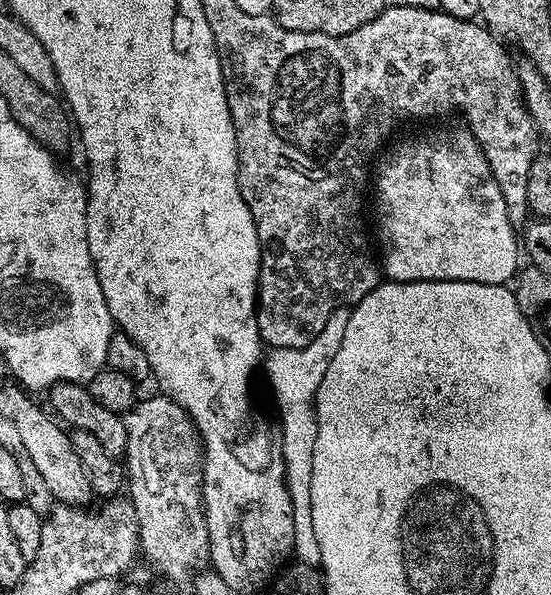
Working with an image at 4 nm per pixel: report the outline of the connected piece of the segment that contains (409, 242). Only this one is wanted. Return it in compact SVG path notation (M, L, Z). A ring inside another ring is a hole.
M444 126L440 131L437 132L433 138L412 138L409 142L400 142L388 155L385 153L383 157L379 159L380 167L375 167L374 170L374 186L376 182L376 226L380 229L380 246L384 249L384 262L382 258L382 274L385 279L394 282L473 282L474 284L494 284L495 286L502 286L511 283L515 279L518 273L518 267L522 262L522 246L518 241L518 230L517 227L510 220L508 215L508 209L506 208L506 200L502 196L502 188L498 188L498 180L494 180L494 176L490 172L490 164L486 160L486 156L480 150L479 144L476 142L476 138L472 135L467 128L460 128L460 130L455 130L452 126Z

